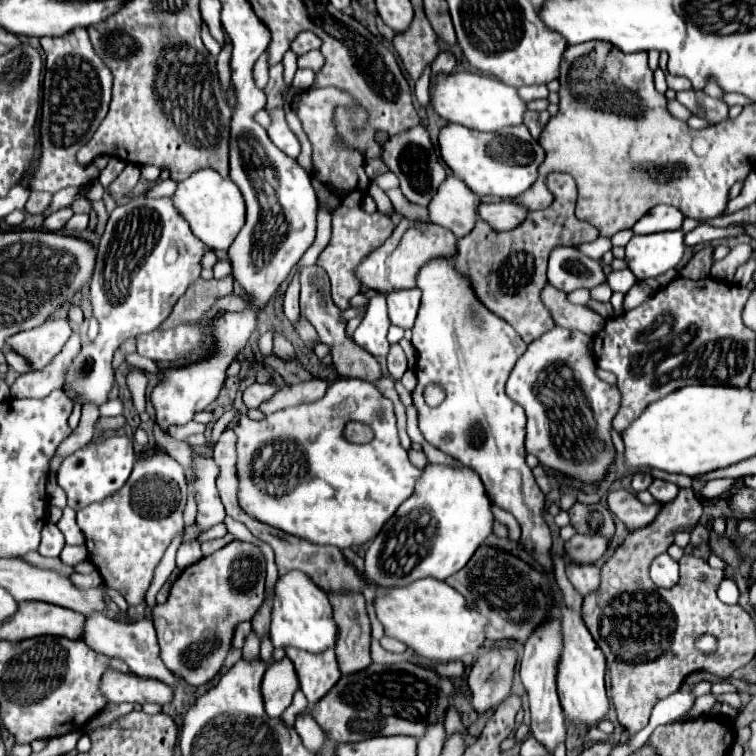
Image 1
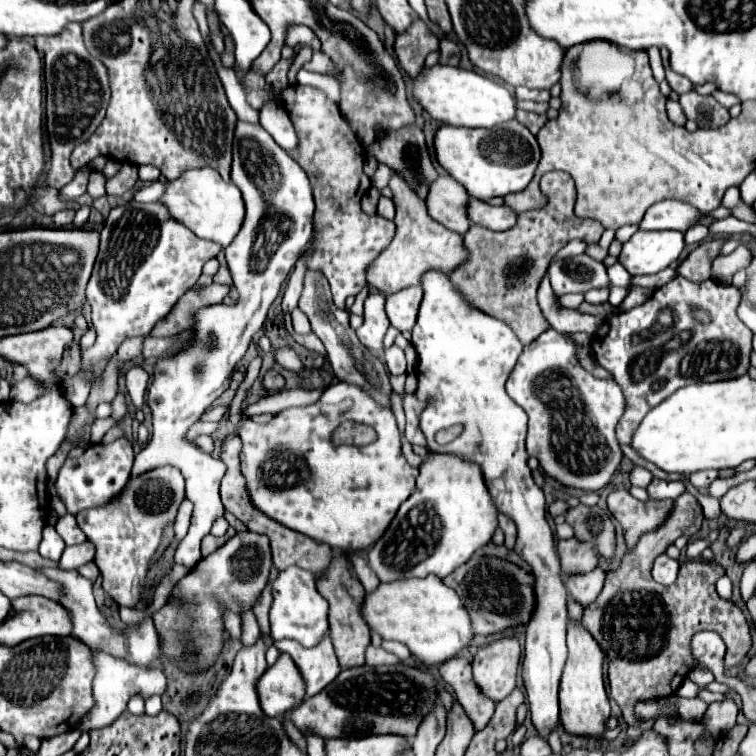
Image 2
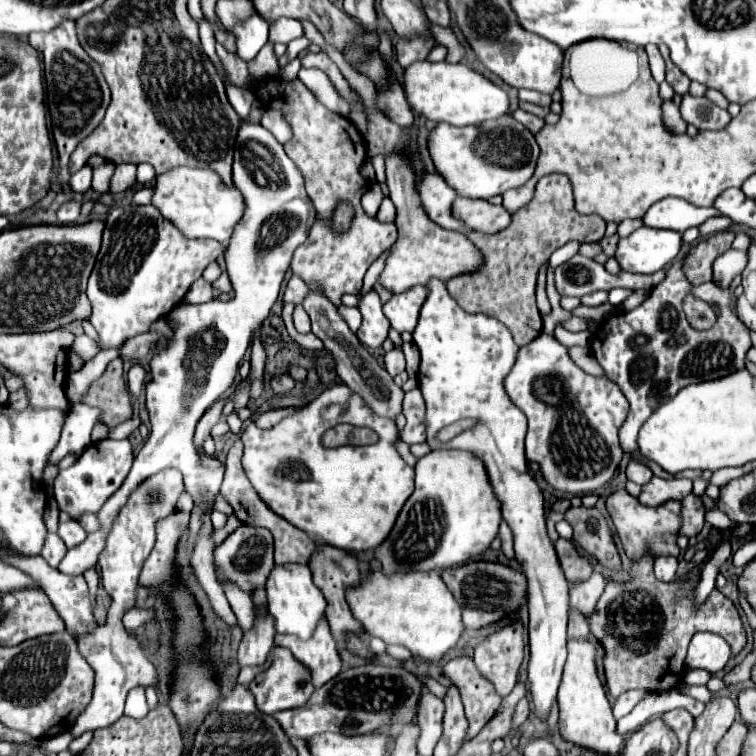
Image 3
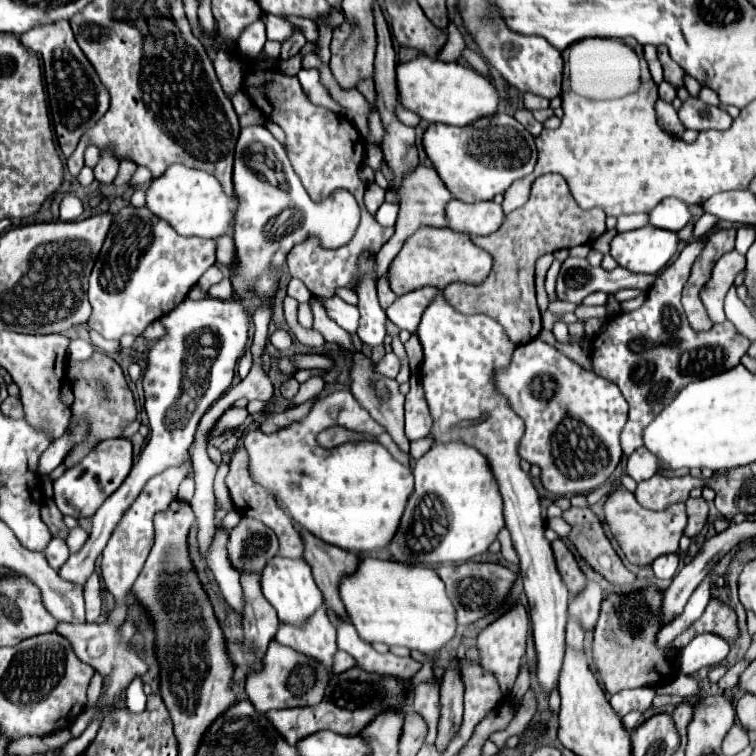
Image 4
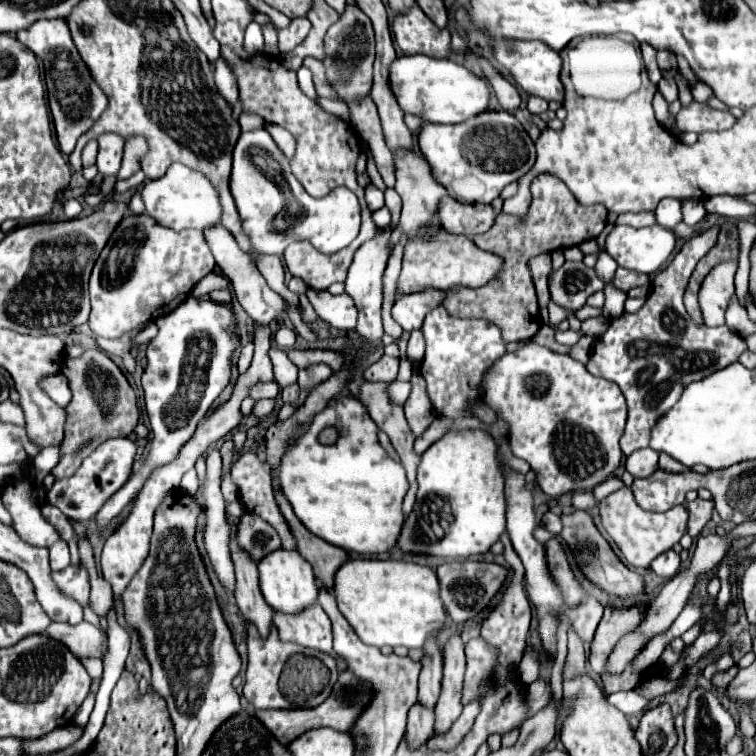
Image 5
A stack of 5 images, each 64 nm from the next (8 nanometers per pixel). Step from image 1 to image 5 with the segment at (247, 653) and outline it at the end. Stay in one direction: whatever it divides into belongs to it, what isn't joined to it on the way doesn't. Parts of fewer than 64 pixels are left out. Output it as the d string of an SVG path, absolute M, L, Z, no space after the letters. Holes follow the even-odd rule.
M218 450L207 452L206 488L204 496L208 502L208 526L204 534L206 552L210 564L220 580L220 584L234 594L236 590L236 576L234 564L230 556L230 524L226 522L224 514L224 496L221 492L222 457Z

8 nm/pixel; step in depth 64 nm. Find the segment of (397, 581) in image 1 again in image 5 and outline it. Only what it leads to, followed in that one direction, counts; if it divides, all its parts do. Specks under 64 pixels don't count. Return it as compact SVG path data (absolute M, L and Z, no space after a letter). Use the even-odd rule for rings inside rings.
M482 430L448 432L422 454L416 504L410 518L404 520L398 548L404 554L438 558L484 554L506 530L504 512L504 478L494 440Z

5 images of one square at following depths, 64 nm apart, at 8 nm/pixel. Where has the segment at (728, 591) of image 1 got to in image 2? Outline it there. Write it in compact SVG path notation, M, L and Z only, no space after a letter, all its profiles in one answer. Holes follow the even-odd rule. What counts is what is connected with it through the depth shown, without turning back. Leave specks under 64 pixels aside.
M726 575L716 582L716 591L720 597L728 600L731 599L733 586L731 580Z

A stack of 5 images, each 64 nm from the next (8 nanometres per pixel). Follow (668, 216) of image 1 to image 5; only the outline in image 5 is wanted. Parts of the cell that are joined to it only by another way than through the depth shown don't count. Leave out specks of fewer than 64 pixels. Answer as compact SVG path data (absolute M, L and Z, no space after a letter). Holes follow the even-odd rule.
M664 198L660 200L654 214L656 214L656 224L674 230L676 224L682 222L682 204L674 198Z

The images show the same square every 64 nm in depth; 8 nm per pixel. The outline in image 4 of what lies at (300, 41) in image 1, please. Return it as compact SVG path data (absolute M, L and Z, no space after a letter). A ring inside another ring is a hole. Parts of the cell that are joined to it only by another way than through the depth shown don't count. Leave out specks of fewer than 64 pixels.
M262 14L262 20L264 20L266 30L268 30L268 40L284 42L284 40L288 40L288 38L296 32L296 24L292 24L292 22L286 20L286 18Z

